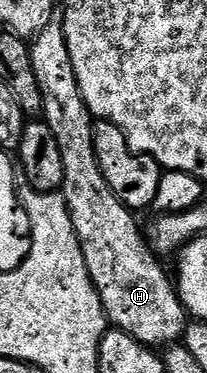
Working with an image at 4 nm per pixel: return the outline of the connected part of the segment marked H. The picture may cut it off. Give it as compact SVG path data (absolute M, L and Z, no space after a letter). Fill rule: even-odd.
M61 23L49 24L40 35L35 36L30 44L32 70L36 70L36 83L42 95L41 119L56 134L56 142L60 145L60 158L64 158L64 182L60 189L61 196L67 202L68 214L72 218L72 226L76 230L76 238L84 250L84 262L88 266L88 274L98 291L100 302L106 311L107 321L124 334L132 334L136 342L148 348L165 350L181 341L188 323L188 313L178 296L175 281L162 269L163 261L150 249L143 229L138 229L138 220L131 209L125 208L112 194L112 186L104 178L100 170L100 162L96 162L94 149L95 116L88 110L84 98L80 94L80 86L76 82L76 70L72 70L72 54L68 54L68 42L62 33Z

